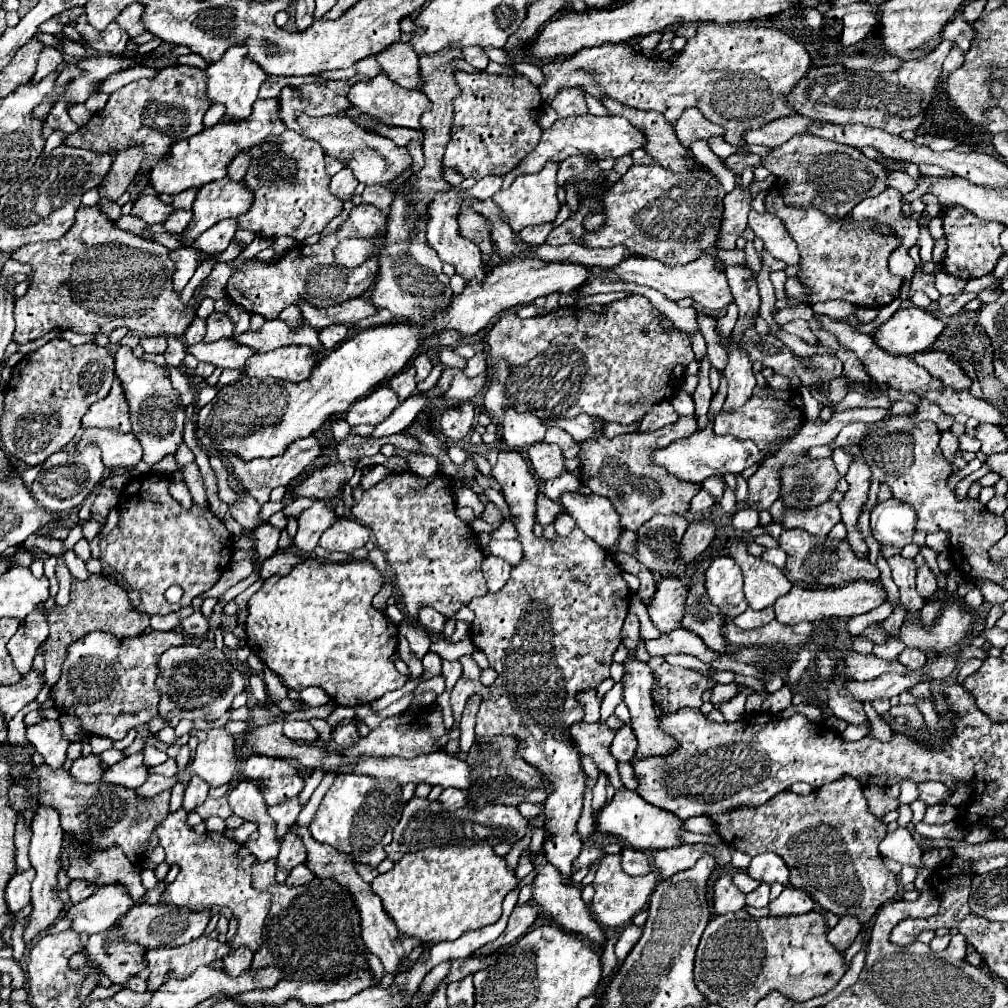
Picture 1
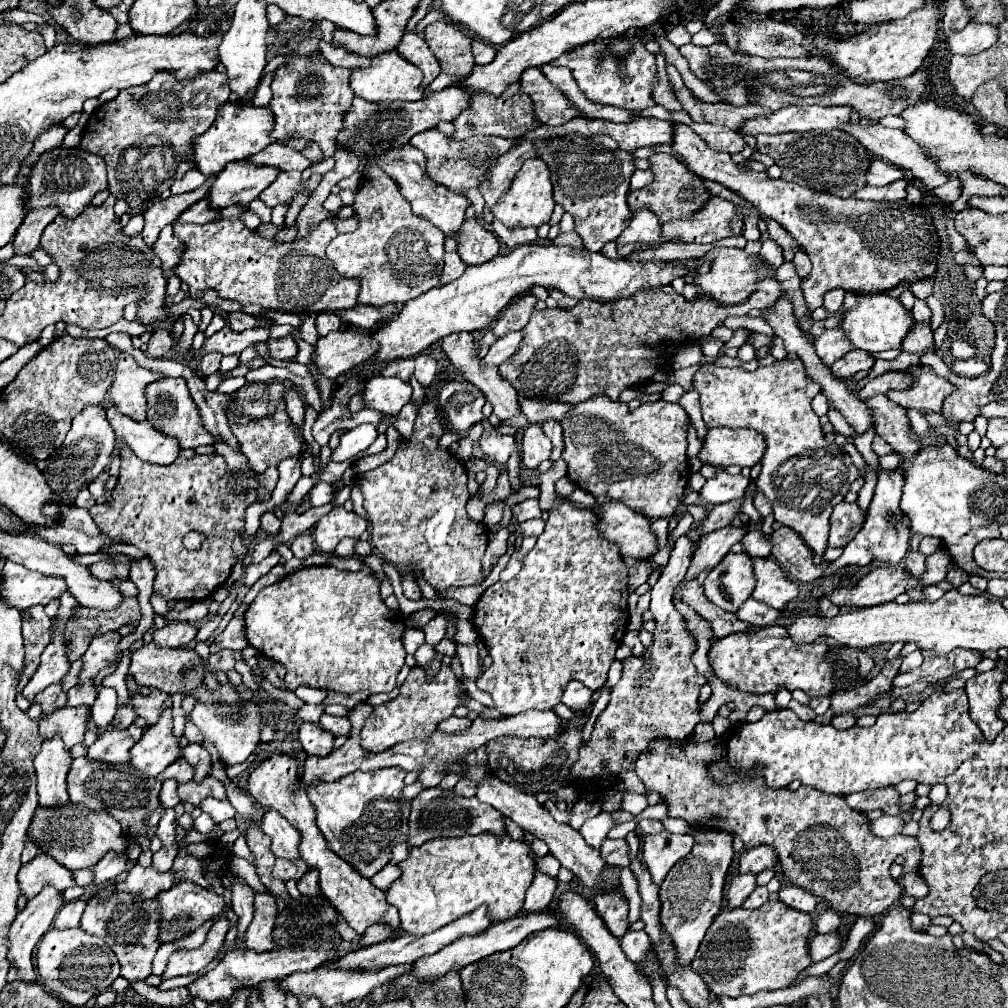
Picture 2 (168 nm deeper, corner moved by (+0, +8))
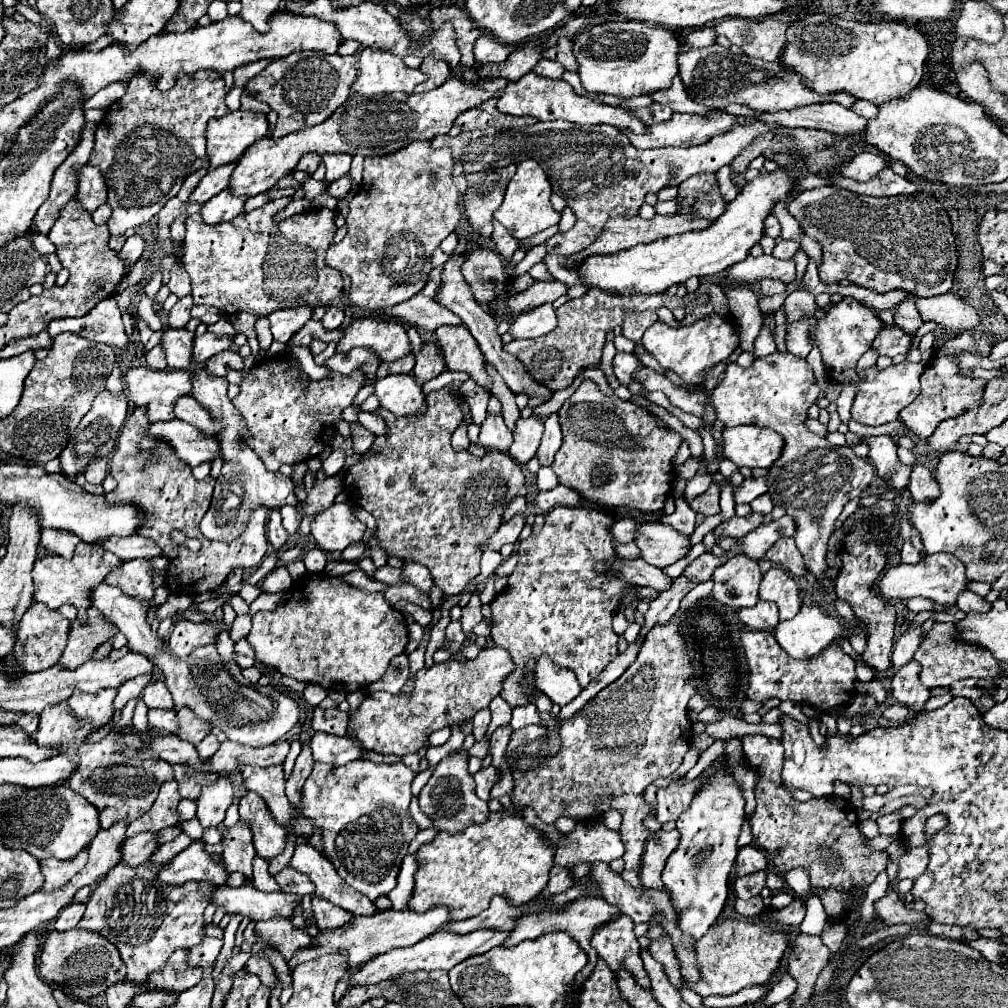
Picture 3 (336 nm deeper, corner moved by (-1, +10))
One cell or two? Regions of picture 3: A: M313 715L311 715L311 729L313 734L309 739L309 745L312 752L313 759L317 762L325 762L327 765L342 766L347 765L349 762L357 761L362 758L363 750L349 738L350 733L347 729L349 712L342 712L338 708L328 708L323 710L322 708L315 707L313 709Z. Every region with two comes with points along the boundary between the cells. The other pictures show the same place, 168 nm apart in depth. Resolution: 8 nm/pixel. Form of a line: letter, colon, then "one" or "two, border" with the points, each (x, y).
A: two, border (313, 731), (322, 731), (341, 736), (349, 735)

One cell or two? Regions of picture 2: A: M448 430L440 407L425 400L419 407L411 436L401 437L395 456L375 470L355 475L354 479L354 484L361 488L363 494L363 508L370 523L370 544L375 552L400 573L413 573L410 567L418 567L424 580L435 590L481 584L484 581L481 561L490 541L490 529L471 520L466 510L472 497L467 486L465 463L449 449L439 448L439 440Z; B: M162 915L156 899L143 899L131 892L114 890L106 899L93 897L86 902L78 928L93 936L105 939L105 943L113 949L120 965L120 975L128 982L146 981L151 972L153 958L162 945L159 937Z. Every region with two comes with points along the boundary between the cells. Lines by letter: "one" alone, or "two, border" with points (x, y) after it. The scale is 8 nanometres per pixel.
A: one
B: one

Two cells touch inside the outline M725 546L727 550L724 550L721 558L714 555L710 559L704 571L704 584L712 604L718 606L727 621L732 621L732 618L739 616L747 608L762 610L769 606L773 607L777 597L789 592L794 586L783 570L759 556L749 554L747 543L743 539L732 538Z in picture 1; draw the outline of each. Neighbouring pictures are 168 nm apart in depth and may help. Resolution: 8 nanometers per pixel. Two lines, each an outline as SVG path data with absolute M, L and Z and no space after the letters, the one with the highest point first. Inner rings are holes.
M732 538L725 546L725 554L733 558L742 570L744 596L748 608L762 610L769 606L773 607L777 597L789 592L794 586L783 570L759 556L749 554L747 543L743 539Z
M722 553L722 555L721 558L716 558L717 555L714 555L710 559L708 567L704 571L704 584L712 604L718 606L727 621L732 621L732 618L739 616L748 608L744 596L744 578L739 564L728 554Z

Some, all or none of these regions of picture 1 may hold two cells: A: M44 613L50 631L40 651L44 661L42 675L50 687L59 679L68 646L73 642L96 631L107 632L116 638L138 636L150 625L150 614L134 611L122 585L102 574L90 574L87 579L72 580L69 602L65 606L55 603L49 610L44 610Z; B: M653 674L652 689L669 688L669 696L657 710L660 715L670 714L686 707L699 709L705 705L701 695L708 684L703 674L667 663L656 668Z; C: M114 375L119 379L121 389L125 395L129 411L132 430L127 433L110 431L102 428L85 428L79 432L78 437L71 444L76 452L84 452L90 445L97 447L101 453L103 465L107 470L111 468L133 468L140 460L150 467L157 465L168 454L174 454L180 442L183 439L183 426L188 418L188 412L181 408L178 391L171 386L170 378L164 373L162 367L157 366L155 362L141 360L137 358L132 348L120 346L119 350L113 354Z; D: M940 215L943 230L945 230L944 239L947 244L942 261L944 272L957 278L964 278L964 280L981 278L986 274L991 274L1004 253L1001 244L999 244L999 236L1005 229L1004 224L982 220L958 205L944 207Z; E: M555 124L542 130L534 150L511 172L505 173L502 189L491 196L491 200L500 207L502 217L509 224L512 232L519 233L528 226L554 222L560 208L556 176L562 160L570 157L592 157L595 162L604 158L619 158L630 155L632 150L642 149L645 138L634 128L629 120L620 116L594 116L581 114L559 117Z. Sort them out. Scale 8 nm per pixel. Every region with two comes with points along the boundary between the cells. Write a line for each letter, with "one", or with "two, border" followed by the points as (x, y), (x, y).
A: one
B: one
C: two, border (131, 431), (140, 445), (142, 459)
D: one
E: two, border (558, 163), (553, 160), (547, 161), (539, 171), (521, 174), (506, 188), (502, 189)

